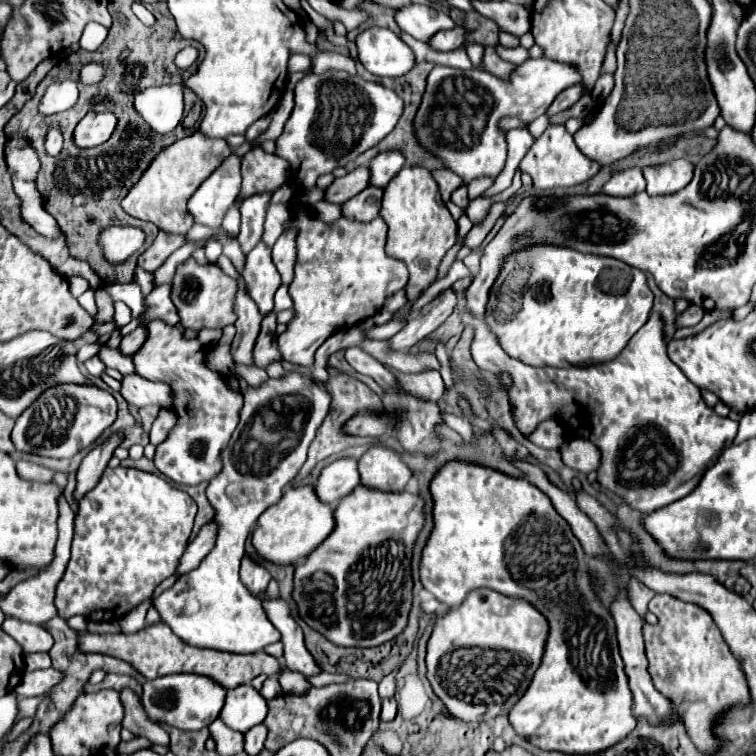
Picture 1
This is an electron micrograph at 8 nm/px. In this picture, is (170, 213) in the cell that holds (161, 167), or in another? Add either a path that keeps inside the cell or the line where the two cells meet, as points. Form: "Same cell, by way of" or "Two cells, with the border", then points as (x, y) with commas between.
Same cell, by way of (154, 172)

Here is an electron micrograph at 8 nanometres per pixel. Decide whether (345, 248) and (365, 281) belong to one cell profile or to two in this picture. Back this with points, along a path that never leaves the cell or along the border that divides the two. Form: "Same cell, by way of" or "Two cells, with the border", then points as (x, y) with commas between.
Same cell, by way of (359, 281)

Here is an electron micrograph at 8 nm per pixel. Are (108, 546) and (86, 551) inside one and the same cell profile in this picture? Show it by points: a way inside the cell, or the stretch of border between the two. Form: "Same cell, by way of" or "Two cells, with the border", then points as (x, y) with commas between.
Same cell, by way of (97, 548), (87, 542)

